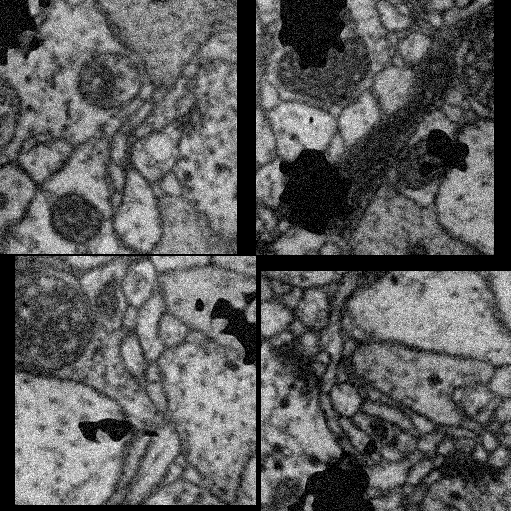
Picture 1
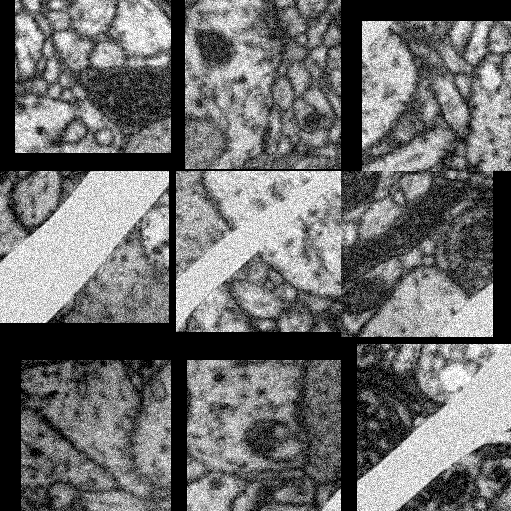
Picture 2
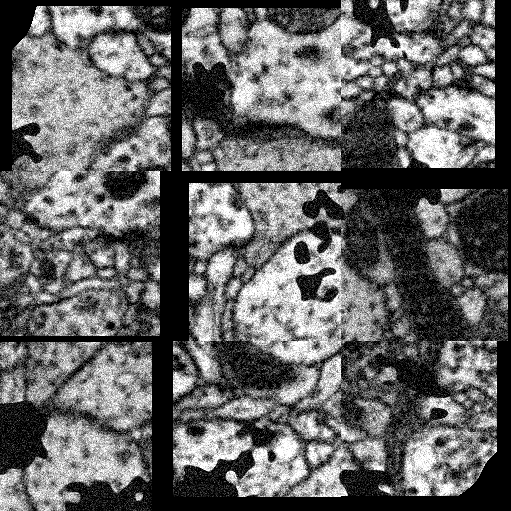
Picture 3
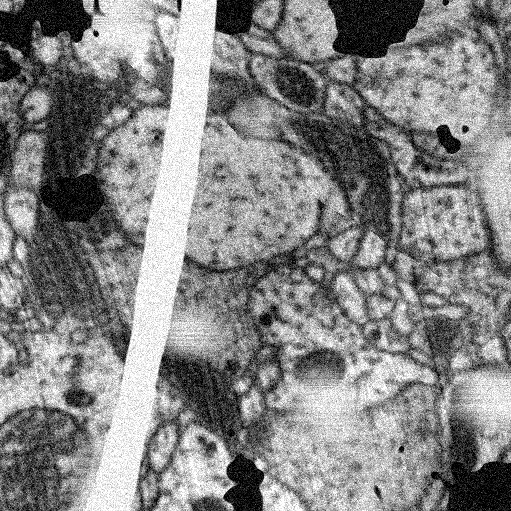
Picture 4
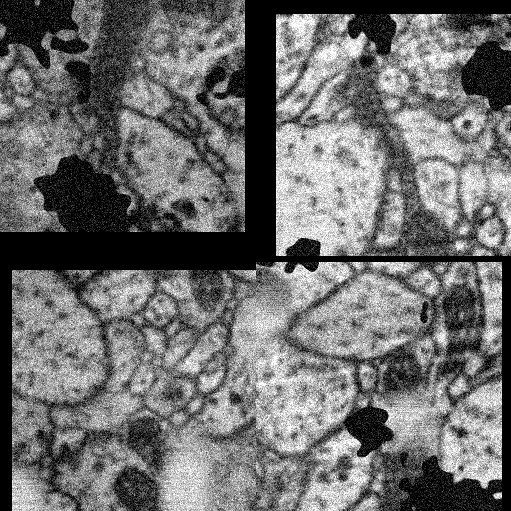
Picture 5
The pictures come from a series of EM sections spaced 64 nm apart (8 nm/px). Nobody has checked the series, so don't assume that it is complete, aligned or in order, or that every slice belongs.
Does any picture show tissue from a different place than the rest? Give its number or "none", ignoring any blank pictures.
none

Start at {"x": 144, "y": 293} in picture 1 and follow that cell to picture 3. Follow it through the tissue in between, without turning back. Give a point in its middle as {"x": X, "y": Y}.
{"x": 371, "y": 454}

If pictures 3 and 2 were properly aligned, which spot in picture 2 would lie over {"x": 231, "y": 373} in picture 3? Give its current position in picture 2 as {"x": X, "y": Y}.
{"x": 421, "y": 135}

